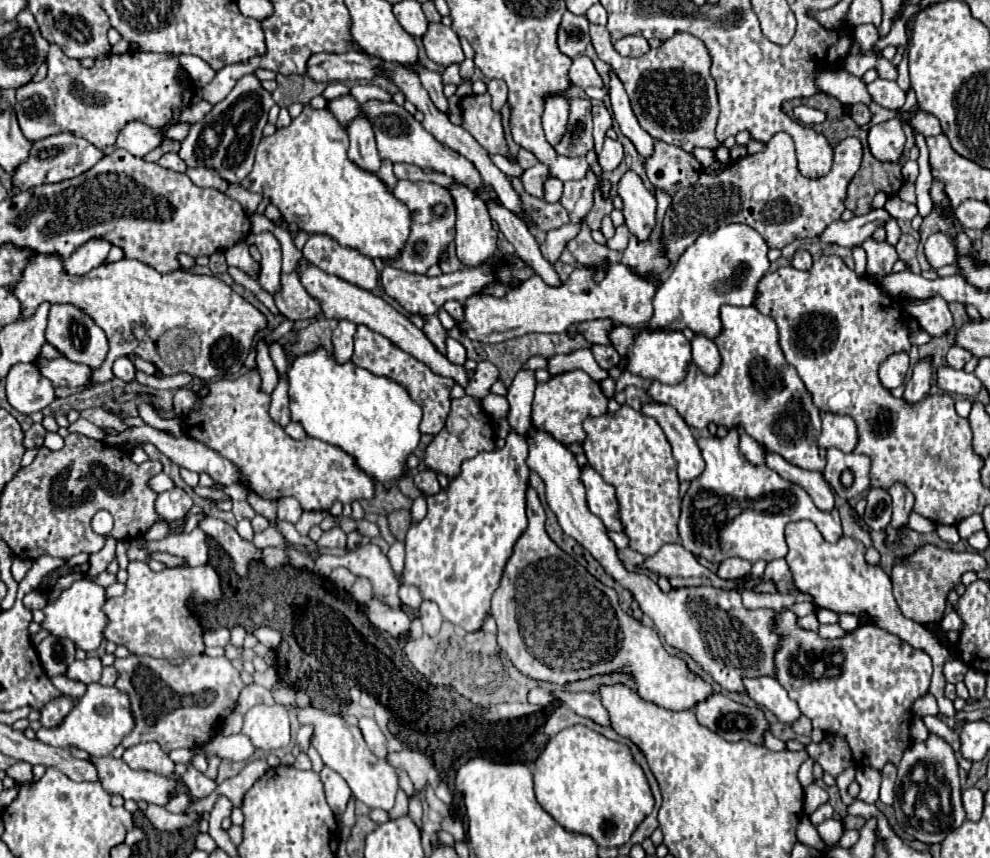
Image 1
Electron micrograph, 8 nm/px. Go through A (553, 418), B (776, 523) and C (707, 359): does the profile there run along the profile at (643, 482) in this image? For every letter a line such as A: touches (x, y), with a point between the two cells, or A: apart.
A: touches (583, 426)
B: touches (678, 520)
C: apart

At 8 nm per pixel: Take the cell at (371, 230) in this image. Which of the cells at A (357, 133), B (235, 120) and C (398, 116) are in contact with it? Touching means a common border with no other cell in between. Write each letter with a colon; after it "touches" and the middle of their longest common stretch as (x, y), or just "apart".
A: touches (351, 159)
B: touches (253, 162)
C: touches (335, 118)

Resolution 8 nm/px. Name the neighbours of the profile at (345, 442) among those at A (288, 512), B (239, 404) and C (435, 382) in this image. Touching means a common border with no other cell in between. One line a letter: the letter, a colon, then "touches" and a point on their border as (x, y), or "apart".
A: apart
B: touches (348, 454)
C: touches (396, 382)

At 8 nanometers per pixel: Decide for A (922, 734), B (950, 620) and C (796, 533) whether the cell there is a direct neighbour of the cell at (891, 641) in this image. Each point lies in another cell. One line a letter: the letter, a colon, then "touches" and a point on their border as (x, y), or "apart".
A: touches (909, 730)
B: apart
C: touches (907, 643)

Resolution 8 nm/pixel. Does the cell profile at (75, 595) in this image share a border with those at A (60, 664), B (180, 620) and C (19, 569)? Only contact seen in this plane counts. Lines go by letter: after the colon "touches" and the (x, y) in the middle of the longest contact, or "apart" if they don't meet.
A: touches (65, 638)
B: touches (107, 617)
C: apart

